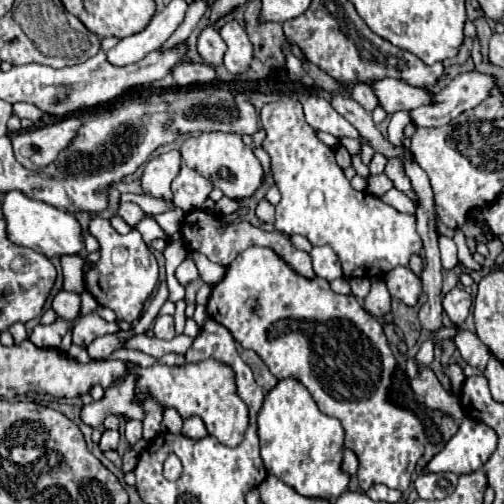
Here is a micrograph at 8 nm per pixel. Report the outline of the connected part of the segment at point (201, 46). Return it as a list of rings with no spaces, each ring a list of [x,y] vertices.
[[[205,26],[201,30],[201,34],[199,34],[197,50],[199,50],[203,62],[205,64],[211,64],[215,68],[215,66],[221,66],[223,64],[223,54],[225,54],[227,46],[223,44],[219,32],[213,26]]]

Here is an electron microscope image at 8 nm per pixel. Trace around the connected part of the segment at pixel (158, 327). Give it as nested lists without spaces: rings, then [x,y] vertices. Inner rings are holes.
[[[159,316],[153,324],[155,338],[161,340],[171,340],[175,336],[175,326],[173,326],[173,316]]]

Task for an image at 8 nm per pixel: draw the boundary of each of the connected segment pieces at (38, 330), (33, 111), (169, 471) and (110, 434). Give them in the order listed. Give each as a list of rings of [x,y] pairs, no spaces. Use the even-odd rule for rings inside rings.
[[[57,318],[57,322],[49,324],[49,326],[43,326],[43,324],[37,324],[29,336],[29,340],[35,344],[35,346],[41,346],[41,348],[57,348],[61,338],[65,336],[67,328],[71,328],[75,322],[69,322],[69,320],[63,320],[63,318]]]
[[[15,104],[13,110],[15,110],[15,114],[17,114],[19,118],[31,118],[33,122],[37,122],[37,120],[41,118],[41,112],[39,112],[37,108],[29,106],[29,104]]]
[[[171,454],[167,460],[165,460],[165,478],[167,480],[177,480],[181,476],[181,462],[175,454]]]
[[[105,430],[101,436],[101,442],[99,442],[99,448],[103,452],[107,452],[107,450],[117,448],[117,442],[119,442],[119,432],[117,430]]]

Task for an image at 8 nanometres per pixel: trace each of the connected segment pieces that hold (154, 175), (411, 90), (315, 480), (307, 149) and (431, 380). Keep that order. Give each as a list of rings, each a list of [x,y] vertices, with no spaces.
[[[171,150],[171,152],[165,152],[165,154],[153,158],[145,166],[145,172],[141,176],[141,188],[145,190],[145,194],[149,194],[153,198],[161,198],[161,200],[171,202],[169,198],[173,194],[171,194],[169,184],[177,176],[179,168],[181,168],[179,150]]]
[[[383,78],[373,84],[373,90],[387,114],[395,114],[397,110],[413,110],[425,104],[435,104],[435,94],[431,90],[409,86],[405,80],[397,78]]]
[[[281,380],[263,402],[259,412],[261,458],[269,474],[283,480],[305,498],[339,498],[349,486],[349,474],[343,472],[343,426],[339,420],[323,414],[307,388],[297,380]]]
[[[295,98],[287,100],[275,100],[261,108],[259,112],[261,124],[267,132],[267,138],[263,142],[263,150],[271,156],[271,168],[273,168],[273,180],[279,186],[281,202],[277,204],[277,216],[275,216],[275,230],[293,236],[301,234],[305,236],[313,246],[317,244],[329,244],[343,268],[343,278],[373,278],[379,274],[387,274],[391,268],[407,266],[409,258],[413,254],[419,254],[423,244],[415,230],[415,216],[401,214],[393,206],[381,202],[379,198],[371,196],[369,192],[357,192],[351,188],[349,180],[345,178],[343,170],[335,162],[335,150],[325,146],[317,132],[303,120],[303,108],[301,102]]]
[[[431,368],[419,370],[419,376],[415,380],[411,380],[411,388],[417,394],[417,398],[421,402],[425,402],[429,408],[449,412],[455,420],[461,420],[465,416],[459,400],[439,384],[439,380]]]

